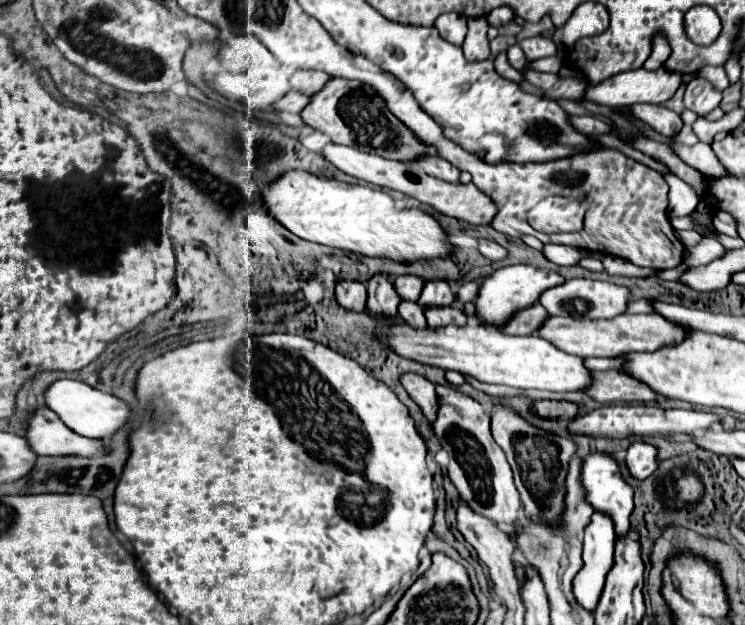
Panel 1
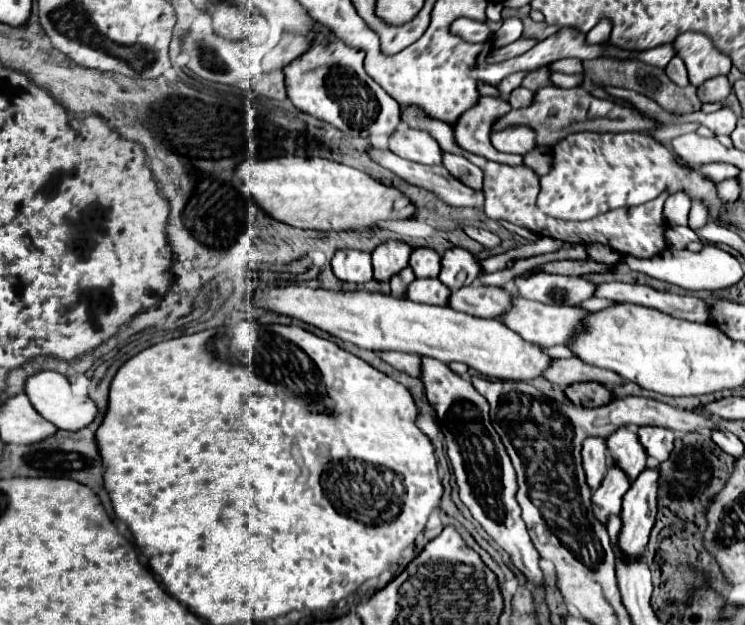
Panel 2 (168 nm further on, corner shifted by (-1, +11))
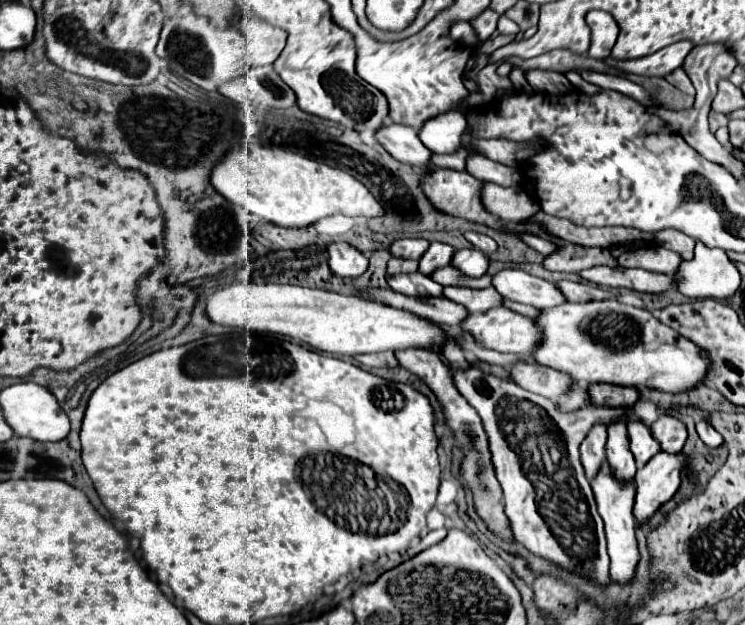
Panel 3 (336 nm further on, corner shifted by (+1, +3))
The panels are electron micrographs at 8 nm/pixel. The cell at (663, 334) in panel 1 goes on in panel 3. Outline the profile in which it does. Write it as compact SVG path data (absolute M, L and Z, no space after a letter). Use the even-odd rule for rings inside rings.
M505 306L491 308L485 314L469 314L469 320L465 320L463 330L471 332L475 340L481 340L485 348L491 348L497 352L513 352L513 354L531 354L537 350L537 344L541 344L541 340L545 338L545 334L541 332L543 328L533 318L513 312Z

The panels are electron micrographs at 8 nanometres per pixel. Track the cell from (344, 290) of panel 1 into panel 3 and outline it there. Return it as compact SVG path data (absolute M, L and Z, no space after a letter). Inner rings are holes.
M337 242L337 244L329 244L327 246L329 252L329 266L331 272L335 276L341 278L357 278L367 270L367 258L355 250L353 246L345 244L345 242Z

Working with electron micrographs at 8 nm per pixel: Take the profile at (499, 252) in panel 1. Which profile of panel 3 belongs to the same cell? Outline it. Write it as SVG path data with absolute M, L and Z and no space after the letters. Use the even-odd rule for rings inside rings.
M463 232L463 236L473 244L473 248L477 248L477 250L481 250L481 252L485 252L485 254L491 254L491 252L495 252L495 250L497 250L495 240L491 240L491 238L489 238L489 236L485 236L485 234L477 234L477 232Z

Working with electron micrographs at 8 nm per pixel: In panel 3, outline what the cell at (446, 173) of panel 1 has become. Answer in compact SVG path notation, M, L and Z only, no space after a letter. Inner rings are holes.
M389 124L377 130L379 144L399 162L407 162L415 168L421 168L425 172L433 170L431 156L433 152L419 140L417 130L413 128L401 128L397 124Z

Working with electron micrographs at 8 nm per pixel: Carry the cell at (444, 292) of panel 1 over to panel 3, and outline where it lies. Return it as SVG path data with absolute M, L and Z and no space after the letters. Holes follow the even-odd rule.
M457 250L453 254L451 266L455 270L459 270L467 278L479 278L479 276L483 276L487 272L489 262L487 262L483 252L477 252L477 250Z

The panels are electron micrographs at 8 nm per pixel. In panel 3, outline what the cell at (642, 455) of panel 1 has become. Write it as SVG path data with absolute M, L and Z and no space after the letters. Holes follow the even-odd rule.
M665 414L665 416L659 416L659 420L651 424L649 430L653 438L659 442L663 452L681 452L687 438L687 430L681 420Z

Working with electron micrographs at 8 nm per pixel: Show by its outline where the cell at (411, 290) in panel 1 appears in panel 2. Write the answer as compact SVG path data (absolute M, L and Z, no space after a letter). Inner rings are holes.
M415 248L409 266L417 278L437 278L441 272L441 256L433 248Z

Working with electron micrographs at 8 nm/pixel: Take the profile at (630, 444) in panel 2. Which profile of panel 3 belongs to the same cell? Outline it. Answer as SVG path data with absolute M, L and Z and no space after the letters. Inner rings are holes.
M629 422L627 432L629 432L629 450L633 452L635 462L639 466L647 464L661 450L649 432L649 426L645 426L643 422Z

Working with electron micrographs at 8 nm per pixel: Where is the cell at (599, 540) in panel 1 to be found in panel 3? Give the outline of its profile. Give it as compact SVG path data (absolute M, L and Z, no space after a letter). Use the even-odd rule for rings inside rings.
M621 420L621 424L611 424L609 428L609 438L607 438L607 462L613 470L613 476L627 484L633 480L637 466L633 460L633 454L629 452L629 442L627 442L627 424Z

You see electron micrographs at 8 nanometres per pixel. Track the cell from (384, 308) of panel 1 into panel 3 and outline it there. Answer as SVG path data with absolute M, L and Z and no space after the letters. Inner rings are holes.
M395 240L391 244L391 256L393 258L403 258L403 260L419 260L421 252L429 246L427 240Z

